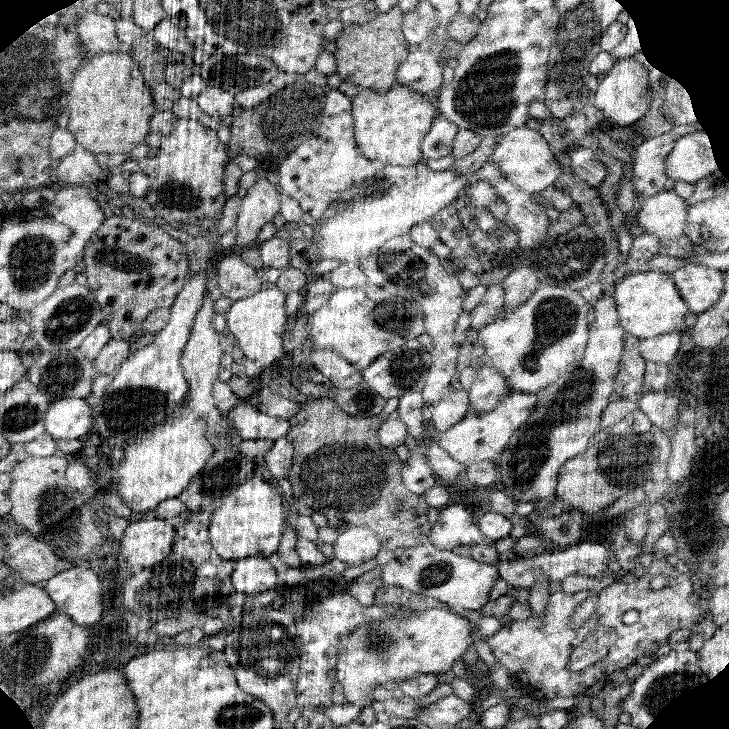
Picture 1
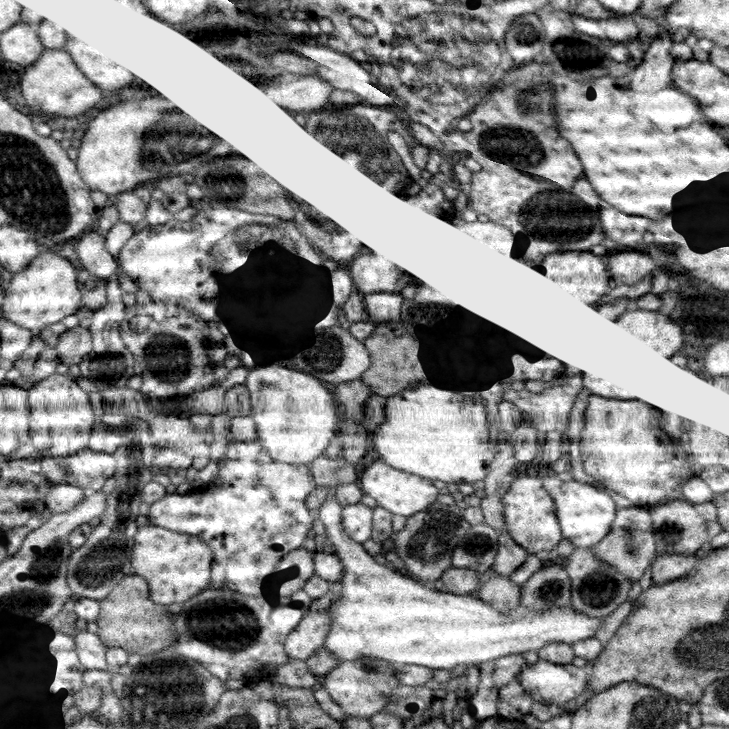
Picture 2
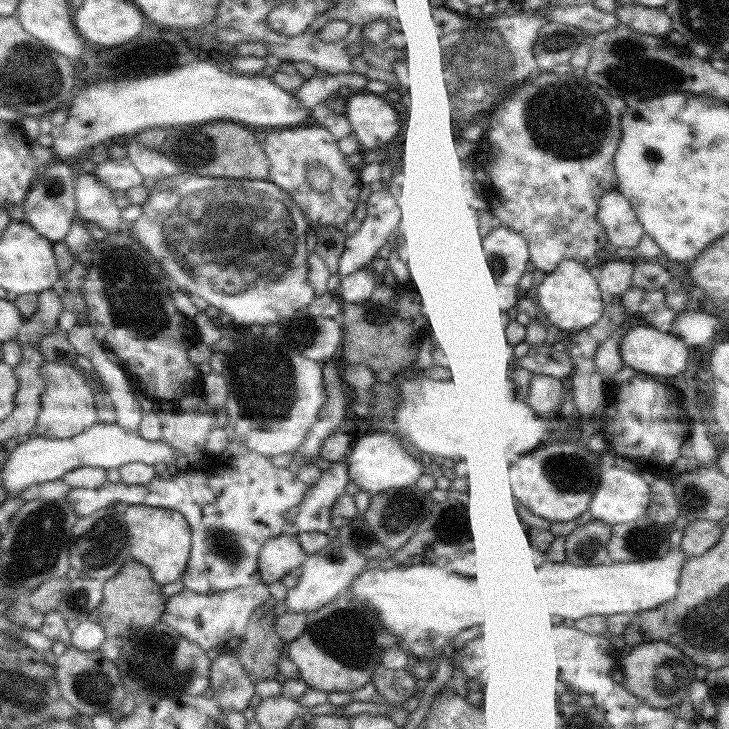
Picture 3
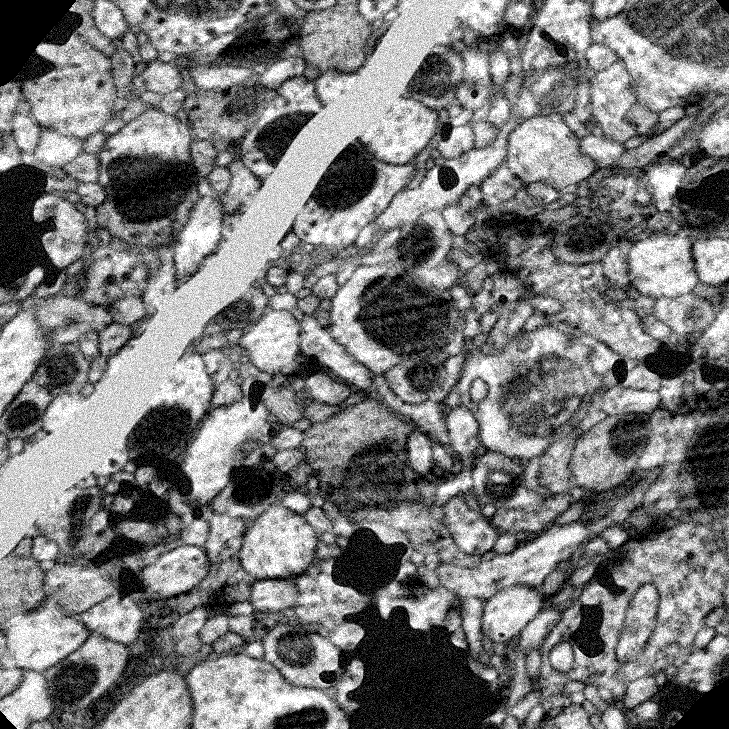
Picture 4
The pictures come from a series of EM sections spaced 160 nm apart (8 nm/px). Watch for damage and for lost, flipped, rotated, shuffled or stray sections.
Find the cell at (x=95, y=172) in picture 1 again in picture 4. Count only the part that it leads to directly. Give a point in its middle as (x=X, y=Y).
(x=53, y=148)

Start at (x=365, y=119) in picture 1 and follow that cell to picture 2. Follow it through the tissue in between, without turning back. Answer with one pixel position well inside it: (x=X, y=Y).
(x=178, y=566)

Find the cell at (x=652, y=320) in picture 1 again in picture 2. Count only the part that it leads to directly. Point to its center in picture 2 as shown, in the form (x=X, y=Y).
(x=48, y=292)

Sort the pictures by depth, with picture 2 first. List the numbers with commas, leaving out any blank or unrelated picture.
2, 3, 4, 1

